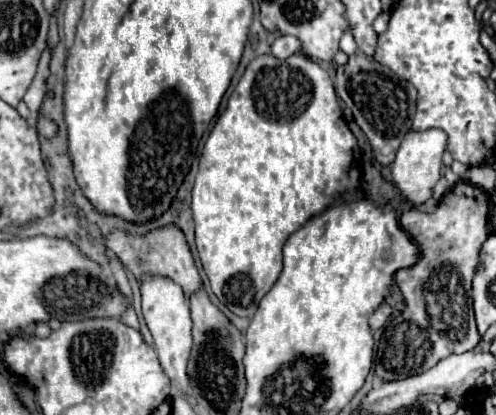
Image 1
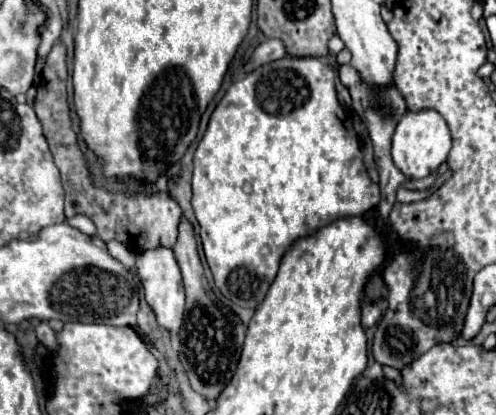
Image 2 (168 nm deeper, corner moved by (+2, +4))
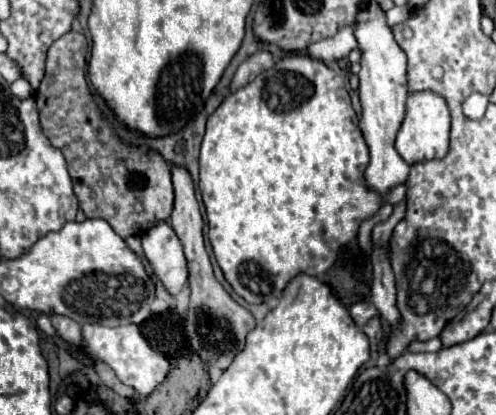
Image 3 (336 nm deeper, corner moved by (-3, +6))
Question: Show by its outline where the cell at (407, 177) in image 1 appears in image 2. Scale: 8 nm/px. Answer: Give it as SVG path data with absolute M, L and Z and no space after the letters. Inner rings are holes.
M408 109L398 121L396 131L392 135L392 161L406 177L422 179L422 177L428 177L440 163L446 161L450 147L452 147L450 129L438 111L434 109L410 111Z

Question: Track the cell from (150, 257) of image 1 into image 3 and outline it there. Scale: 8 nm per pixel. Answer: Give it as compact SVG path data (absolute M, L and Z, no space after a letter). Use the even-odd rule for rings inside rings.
M75 31L65 33L51 45L47 71L35 93L41 127L51 145L61 149L67 161L81 211L89 219L105 219L121 237L141 237L153 229L153 225L161 221L167 223L171 217L171 169L161 155L123 145L117 135L113 135L109 121L101 119L85 81L85 53L87 41Z

